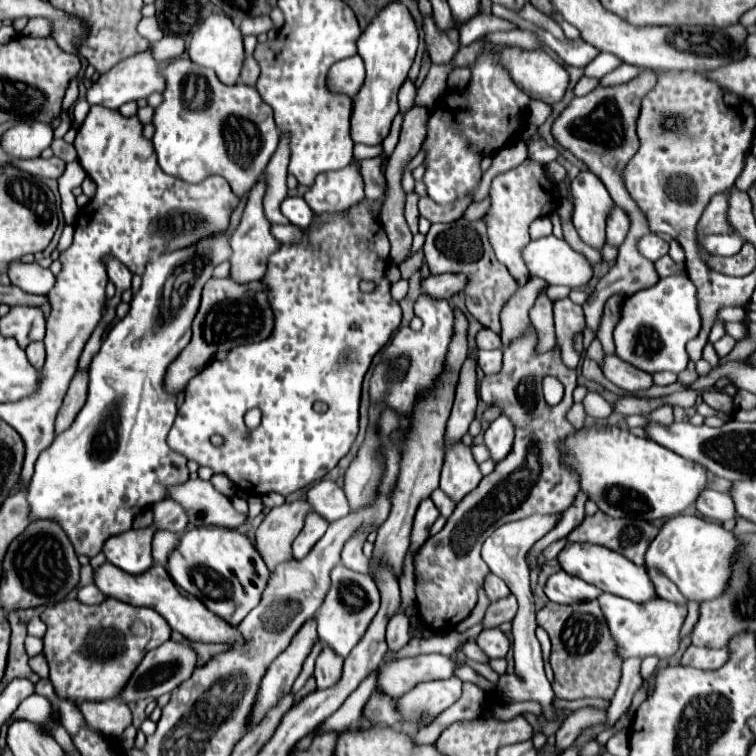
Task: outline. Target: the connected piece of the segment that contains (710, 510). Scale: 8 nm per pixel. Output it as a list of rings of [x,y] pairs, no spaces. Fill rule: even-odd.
[[[704,488],[698,494],[694,506],[702,516],[706,516],[714,522],[726,522],[726,520],[736,516],[732,498],[724,492],[716,492],[716,490],[710,490],[710,488]]]

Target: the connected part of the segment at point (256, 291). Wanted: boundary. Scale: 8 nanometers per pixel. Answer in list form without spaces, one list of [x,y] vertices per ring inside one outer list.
[[[230,278],[208,280],[202,290],[202,304],[192,322],[192,340],[180,352],[180,356],[168,366],[164,376],[164,388],[172,396],[180,396],[186,384],[214,358],[218,348],[234,348],[246,342],[258,342],[270,336],[274,326],[274,316],[268,306],[266,288],[258,282],[236,284]]]

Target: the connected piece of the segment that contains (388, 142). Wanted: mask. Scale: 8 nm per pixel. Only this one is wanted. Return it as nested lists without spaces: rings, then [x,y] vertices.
[[[398,113],[395,116],[395,118],[391,124],[390,132],[389,132],[388,136],[384,139],[384,142],[382,142],[382,148],[387,155],[387,157],[385,158],[385,160],[382,164],[383,172],[385,172],[386,164],[388,162],[388,158],[389,158],[390,154],[392,154],[396,144],[398,143],[403,118],[404,118],[404,114],[401,114],[401,113]]]

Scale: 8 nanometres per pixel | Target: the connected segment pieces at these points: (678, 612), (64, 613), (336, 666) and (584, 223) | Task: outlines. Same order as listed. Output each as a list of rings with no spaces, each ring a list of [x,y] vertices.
[[[600,594],[598,596],[600,606],[604,608],[604,616],[608,620],[612,638],[618,644],[620,656],[622,660],[628,660],[632,656],[658,656],[658,658],[668,658],[678,650],[680,644],[680,628],[684,624],[686,618],[686,606],[684,604],[676,604],[676,602],[668,602],[664,598],[652,598],[648,602],[632,602],[614,594]]]
[[[114,598],[104,604],[82,604],[78,600],[64,600],[48,606],[40,618],[48,626],[44,642],[44,658],[50,668],[50,682],[62,700],[80,706],[82,702],[114,700],[128,684],[136,664],[144,652],[158,648],[170,638],[168,622],[150,608],[138,608]]]
[[[330,646],[322,648],[320,656],[316,658],[316,670],[314,670],[314,676],[316,676],[320,690],[328,688],[328,686],[336,684],[336,680],[340,680],[342,662],[344,662],[344,658],[338,656],[336,652],[332,652]]]
[[[580,172],[572,180],[572,198],[574,198],[574,226],[580,238],[594,246],[604,246],[604,228],[606,218],[614,206],[606,186],[592,172]]]

